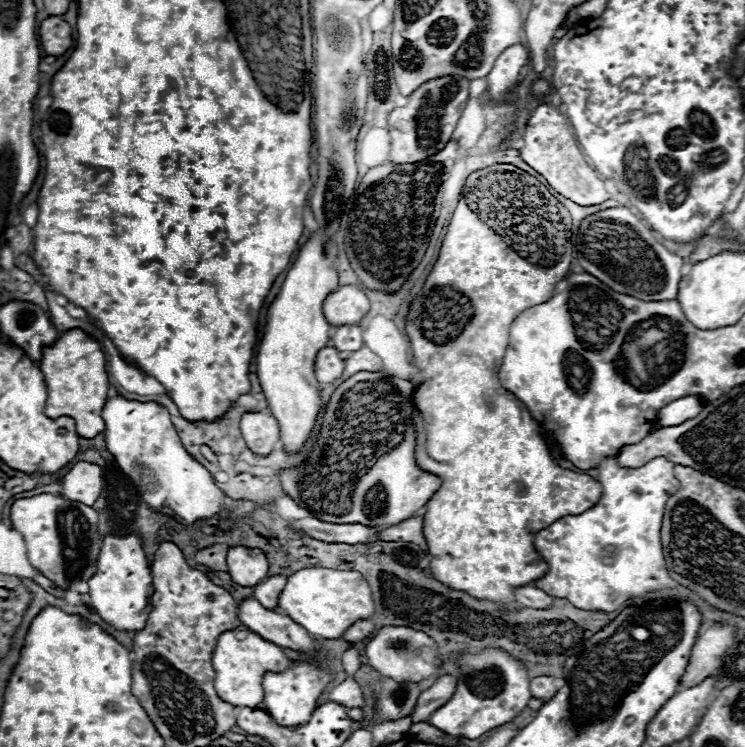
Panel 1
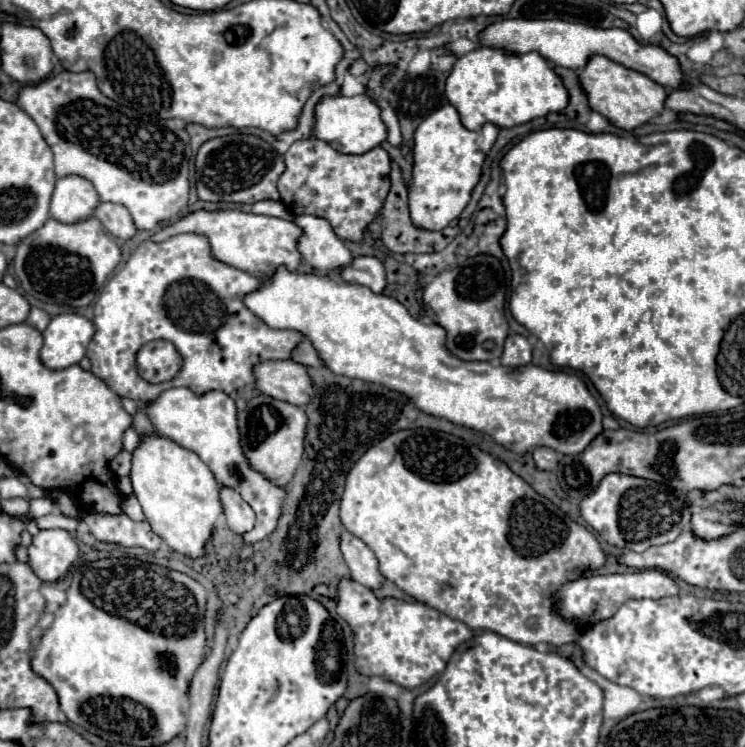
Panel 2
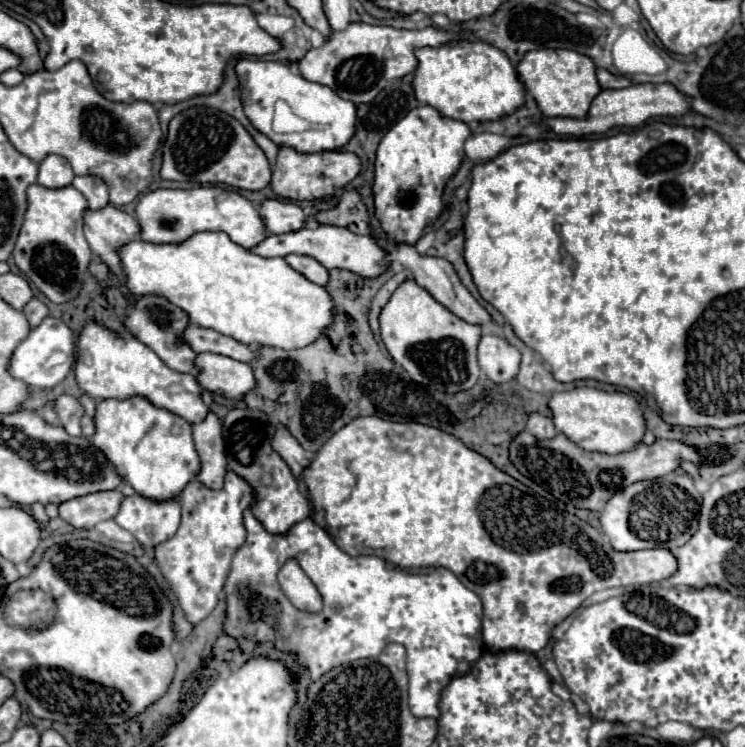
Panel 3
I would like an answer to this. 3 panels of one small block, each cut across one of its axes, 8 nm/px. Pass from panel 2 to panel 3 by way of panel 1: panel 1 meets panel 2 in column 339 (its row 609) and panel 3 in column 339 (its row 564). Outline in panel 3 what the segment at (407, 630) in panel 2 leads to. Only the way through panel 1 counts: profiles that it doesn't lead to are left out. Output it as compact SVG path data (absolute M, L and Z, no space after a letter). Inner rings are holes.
M244 510L244 526L246 526L246 542L236 552L232 560L232 570L228 574L224 592L228 600L226 608L226 632L234 638L242 640L242 650L252 652L256 642L272 642L280 650L288 650L298 656L298 662L304 664L310 672L312 680L318 680L322 674L330 672L336 666L348 664L360 658L378 656L386 644L400 642L406 648L406 668L410 680L410 710L418 718L438 718L438 698L442 686L450 682L452 676L466 674L470 670L470 662L476 662L484 650L482 638L482 602L480 598L468 590L450 570L438 568L432 574L410 574L402 570L388 568L386 562L378 556L350 556L340 550L332 538L308 516L302 522L296 522L284 534L270 534L264 526L254 518L252 510ZM294 558L304 574L316 584L318 592L324 598L324 608L318 614L296 610L288 598L280 592L276 584L276 574L286 560Z

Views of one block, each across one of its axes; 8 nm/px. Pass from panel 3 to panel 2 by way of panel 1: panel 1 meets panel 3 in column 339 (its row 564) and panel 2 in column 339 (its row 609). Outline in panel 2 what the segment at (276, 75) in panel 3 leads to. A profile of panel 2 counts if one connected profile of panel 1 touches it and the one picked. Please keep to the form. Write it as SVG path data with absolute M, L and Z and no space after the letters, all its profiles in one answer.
M342 94L322 96L322 100L314 108L314 116L316 122L312 128L312 136L330 142L344 154L364 154L376 148L382 140L386 140L386 126L380 120L380 108L366 94L352 96L352 98Z

